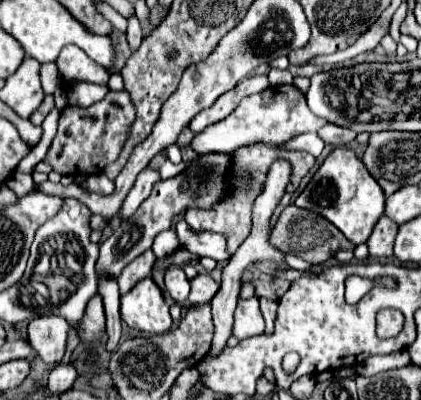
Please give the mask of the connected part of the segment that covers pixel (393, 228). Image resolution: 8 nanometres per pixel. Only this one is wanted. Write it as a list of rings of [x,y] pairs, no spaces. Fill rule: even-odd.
[[[383,215],[377,221],[377,225],[367,241],[369,255],[371,257],[393,257],[393,243],[395,243],[397,231],[399,231],[399,225]]]

